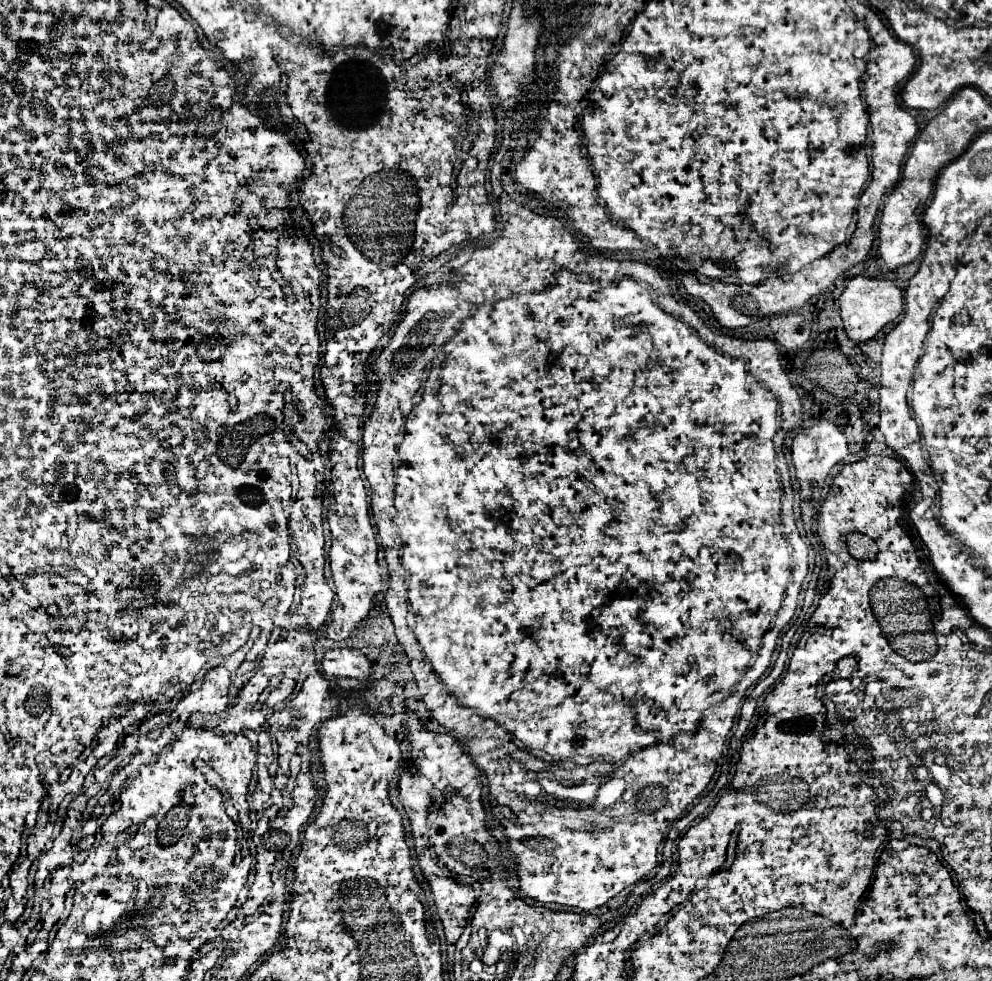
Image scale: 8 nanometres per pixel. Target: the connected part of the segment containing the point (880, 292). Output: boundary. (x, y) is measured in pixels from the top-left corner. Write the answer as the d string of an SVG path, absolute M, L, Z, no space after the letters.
M854 276L848 278L846 290L840 296L840 310L842 310L842 322L848 338L854 342L866 342L874 338L882 326L886 326L888 322L896 320L902 314L904 298L900 288L892 280Z

